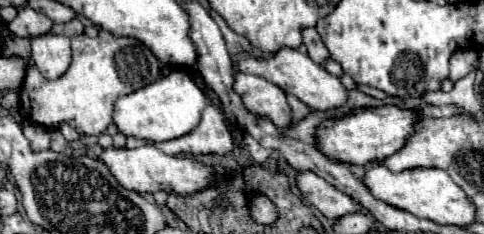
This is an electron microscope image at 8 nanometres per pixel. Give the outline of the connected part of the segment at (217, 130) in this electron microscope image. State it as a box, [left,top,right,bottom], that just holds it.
[154,104,234,156]

